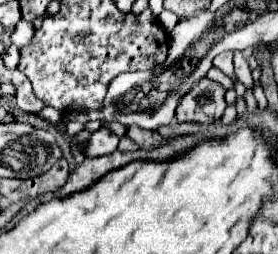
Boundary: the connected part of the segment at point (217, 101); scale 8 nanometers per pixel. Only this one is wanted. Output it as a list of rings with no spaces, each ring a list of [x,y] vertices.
[[[204,79],[200,87],[194,87],[186,97],[182,97],[178,109],[176,109],[176,119],[180,123],[214,123],[222,117],[226,109],[224,101],[224,87]]]

